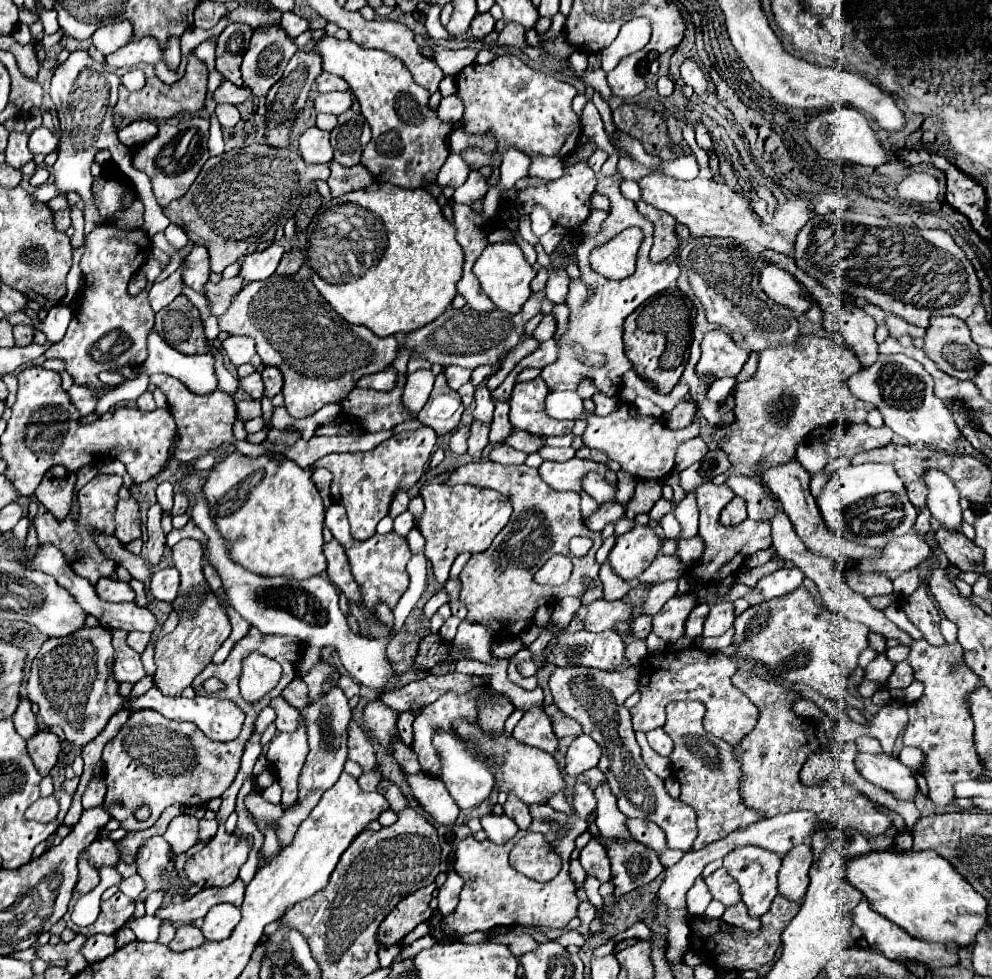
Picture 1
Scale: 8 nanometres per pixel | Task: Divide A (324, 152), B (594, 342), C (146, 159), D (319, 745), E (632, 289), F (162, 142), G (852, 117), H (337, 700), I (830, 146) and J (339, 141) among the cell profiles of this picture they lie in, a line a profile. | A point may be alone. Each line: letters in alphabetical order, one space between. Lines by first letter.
A
B E
C F
D H
G I
J

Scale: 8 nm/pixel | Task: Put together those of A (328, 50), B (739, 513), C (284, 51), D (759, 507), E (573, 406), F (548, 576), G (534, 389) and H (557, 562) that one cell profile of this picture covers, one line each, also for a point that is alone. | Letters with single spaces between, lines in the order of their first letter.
A
B
C
D
E
F H
G

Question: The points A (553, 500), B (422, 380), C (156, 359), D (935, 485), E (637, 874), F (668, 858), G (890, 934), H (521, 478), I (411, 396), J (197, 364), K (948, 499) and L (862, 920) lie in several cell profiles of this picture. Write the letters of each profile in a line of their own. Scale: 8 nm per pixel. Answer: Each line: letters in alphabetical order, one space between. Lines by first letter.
A H
B I
C J
D K
E
F
G L

